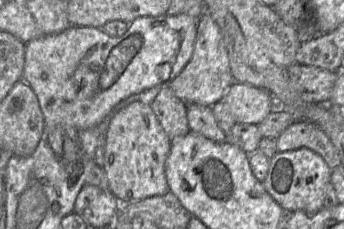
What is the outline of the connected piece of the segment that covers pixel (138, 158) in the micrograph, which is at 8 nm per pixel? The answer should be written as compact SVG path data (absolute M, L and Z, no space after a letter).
M135 101L119 110L111 119L105 138L102 169L110 192L121 204L168 193L165 162L170 149L171 140L150 105Z

